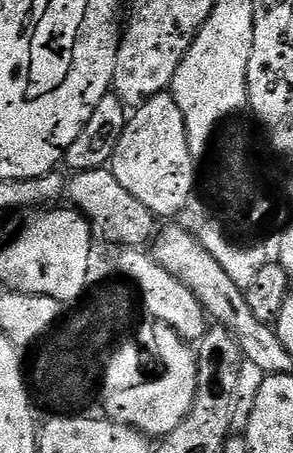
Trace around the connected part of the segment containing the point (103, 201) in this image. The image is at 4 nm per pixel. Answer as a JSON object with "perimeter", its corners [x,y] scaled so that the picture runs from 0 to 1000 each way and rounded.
{"perimeter":[[[372,371],[263,380],[235,402],[232,435],[311,494],[311,503],[334,517],[355,514],[369,532],[416,532],[433,547],[495,547],[529,525],[532,506],[512,490],[529,490],[532,477],[464,435],[410,408],[410,400]]]}

